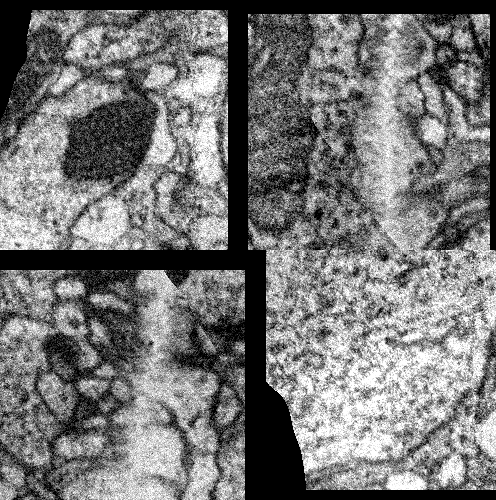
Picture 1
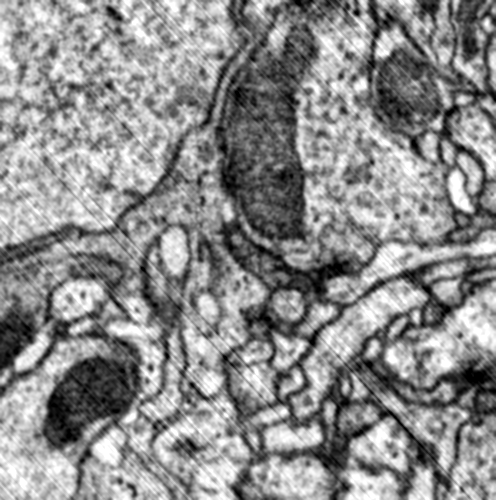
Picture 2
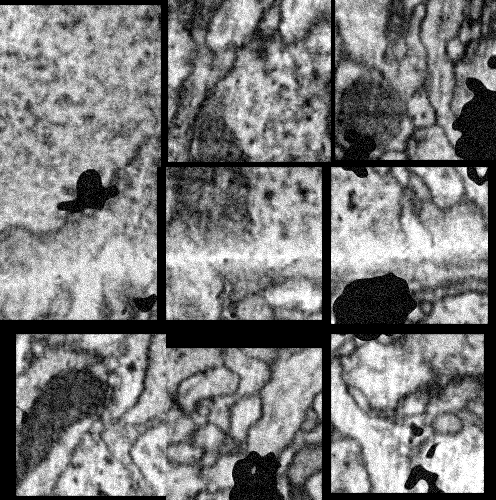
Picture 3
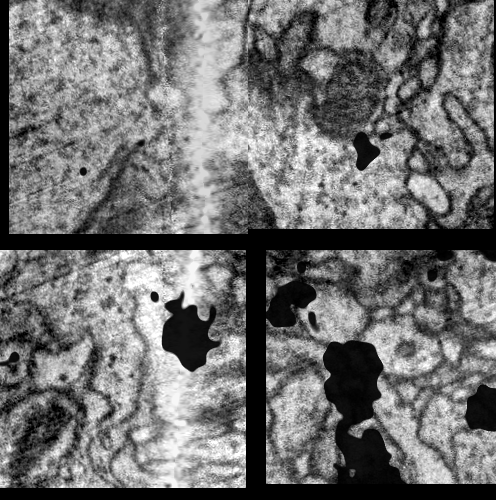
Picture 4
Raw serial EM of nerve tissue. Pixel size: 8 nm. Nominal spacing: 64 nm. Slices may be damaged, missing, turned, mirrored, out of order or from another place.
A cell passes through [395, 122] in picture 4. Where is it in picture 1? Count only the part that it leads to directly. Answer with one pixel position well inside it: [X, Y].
[411, 101]

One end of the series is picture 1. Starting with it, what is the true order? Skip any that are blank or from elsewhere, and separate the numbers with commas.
1, 2, 3, 4

